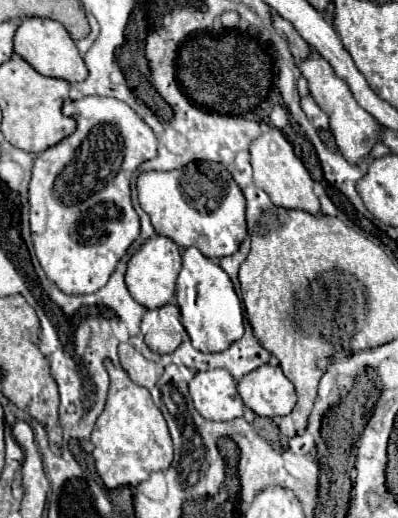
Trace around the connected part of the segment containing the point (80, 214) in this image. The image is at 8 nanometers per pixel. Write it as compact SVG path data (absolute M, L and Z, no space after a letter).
M115 98L67 100L63 114L77 122L77 130L39 154L33 164L31 236L39 264L51 282L65 294L91 294L107 284L117 262L139 236L129 180L141 162L157 154L157 138L125 102Z

